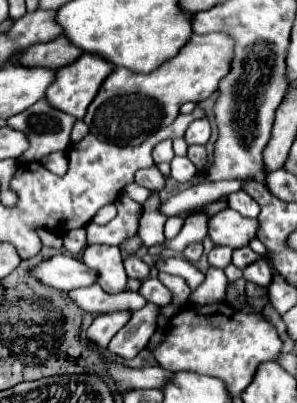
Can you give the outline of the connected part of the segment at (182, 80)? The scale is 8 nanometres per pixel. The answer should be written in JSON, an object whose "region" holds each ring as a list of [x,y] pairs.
{"region":[[[194,34],[178,56],[164,62],[150,74],[134,74],[130,70],[116,68],[88,106],[84,122],[92,134],[102,138],[102,142],[116,146],[140,146],[150,134],[170,126],[184,102],[202,102],[214,94],[220,78],[230,72],[232,58],[234,38],[228,38],[228,34]]]}

